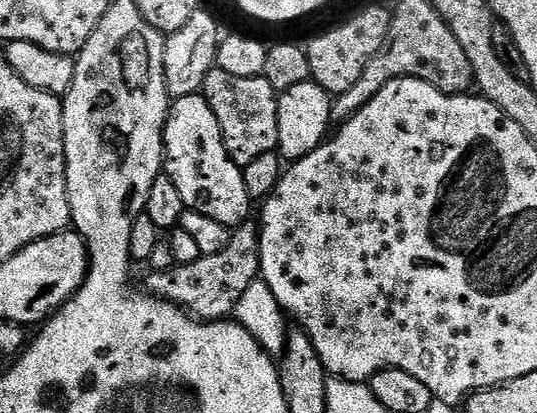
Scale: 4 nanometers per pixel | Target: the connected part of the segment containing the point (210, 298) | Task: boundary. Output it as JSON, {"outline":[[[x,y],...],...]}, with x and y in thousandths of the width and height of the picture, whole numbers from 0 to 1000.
{"outline":[[[451,542],[428,564],[415,610],[378,615],[371,630],[339,644],[324,639],[315,654],[279,661],[268,700],[289,722],[320,731],[346,760],[378,780],[410,780],[439,753],[445,726],[486,659],[486,569],[477,545]]]}

